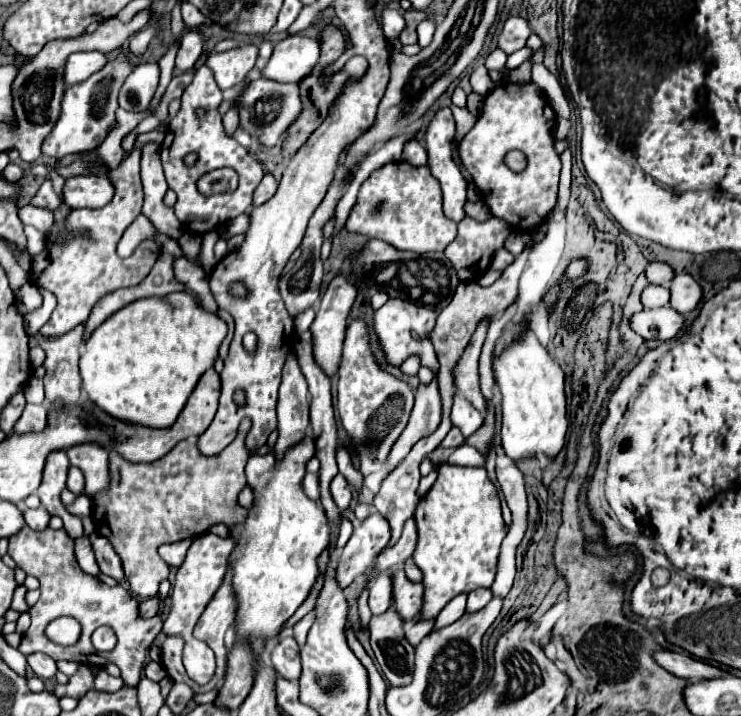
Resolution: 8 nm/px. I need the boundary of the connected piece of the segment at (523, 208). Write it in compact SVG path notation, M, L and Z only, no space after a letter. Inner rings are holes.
M533 82L529 84L505 84L495 88L483 104L483 110L475 122L475 126L467 132L461 142L461 160L469 174L473 176L477 188L481 190L483 202L489 206L493 216L503 218L513 228L535 228L549 210L553 210L557 202L557 186L559 186L559 166L561 160L553 150L553 126L555 126L555 112L549 102L543 98L541 88ZM509 150L521 150L527 156L527 168L523 172L513 172L505 166L503 158Z

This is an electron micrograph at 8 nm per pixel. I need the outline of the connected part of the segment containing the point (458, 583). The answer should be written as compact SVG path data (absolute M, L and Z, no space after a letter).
M443 462L437 482L417 504L415 522L419 540L413 560L425 576L423 620L435 618L453 596L493 584L497 552L507 528L501 518L499 492L485 468Z

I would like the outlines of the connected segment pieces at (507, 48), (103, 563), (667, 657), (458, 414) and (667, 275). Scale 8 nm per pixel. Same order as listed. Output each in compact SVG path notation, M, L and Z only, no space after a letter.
M511 16L511 18L507 18L505 28L503 28L501 36L499 36L499 48L505 54L513 54L515 50L525 46L529 34L531 34L531 30L527 26L527 20L523 20L519 16Z
M97 532L89 534L89 540L91 540L91 546L97 556L97 564L99 564L101 572L115 578L115 580L123 580L125 574L121 568L121 560L119 560L117 552L113 550L113 546L109 544L109 540L105 536L99 536Z
M657 652L655 656L657 664L661 664L663 668L669 668L669 672L673 672L675 676L687 678L691 682L697 680L713 680L713 678L721 678L725 672L705 660L693 658L693 656L685 656L685 654L675 654L675 652Z
M455 396L455 400L453 400L453 410L451 410L451 420L453 420L453 426L461 428L463 436L469 438L471 434L475 434L475 432L483 426L485 416L479 414L479 412L471 406L471 402L467 402L465 398Z
M651 262L649 268L645 270L645 274L647 274L647 280L649 280L651 284L669 286L671 280L673 280L675 270L673 270L669 264L665 264L665 262Z

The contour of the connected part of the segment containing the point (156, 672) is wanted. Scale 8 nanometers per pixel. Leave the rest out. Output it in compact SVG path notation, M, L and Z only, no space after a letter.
M149 662L145 666L145 676L151 678L151 680L155 680L155 682L159 682L165 676L165 668L159 662Z

